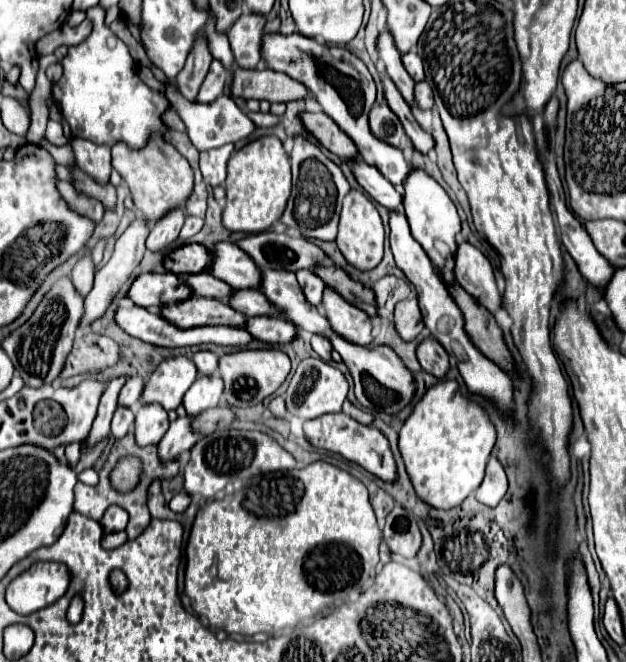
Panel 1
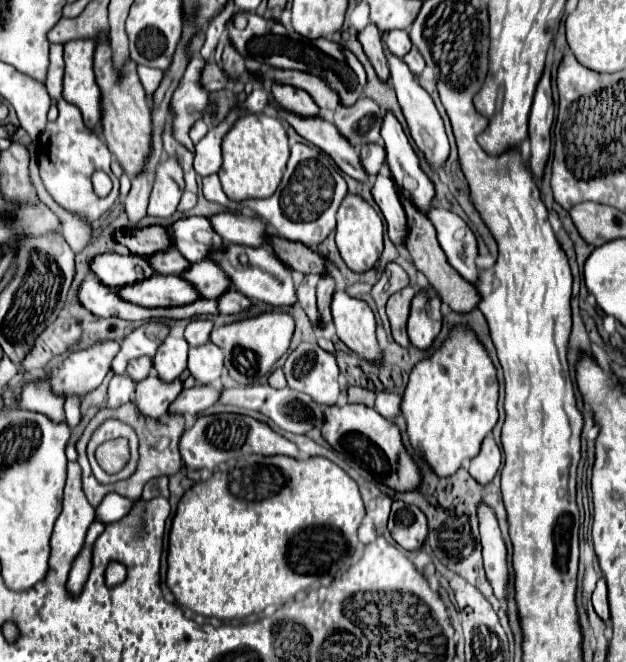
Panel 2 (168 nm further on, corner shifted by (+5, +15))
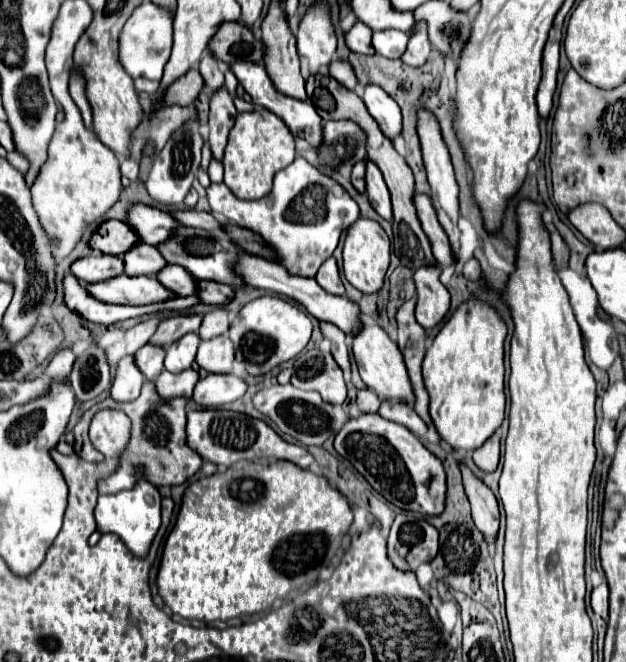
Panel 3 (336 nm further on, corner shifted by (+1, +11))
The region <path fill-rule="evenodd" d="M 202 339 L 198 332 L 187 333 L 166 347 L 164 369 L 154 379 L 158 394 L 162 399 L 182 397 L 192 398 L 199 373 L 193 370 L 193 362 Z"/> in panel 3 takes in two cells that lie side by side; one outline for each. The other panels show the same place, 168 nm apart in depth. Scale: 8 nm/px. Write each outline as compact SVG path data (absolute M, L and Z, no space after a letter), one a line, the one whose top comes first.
M198 332L187 333L166 347L164 369L171 373L179 373L192 368L202 339Z
M187 368L179 373L171 373L163 369L160 376L154 379L158 394L162 399L192 398L195 385L199 381L197 372L193 368Z

